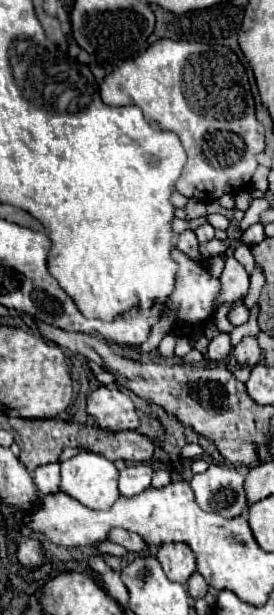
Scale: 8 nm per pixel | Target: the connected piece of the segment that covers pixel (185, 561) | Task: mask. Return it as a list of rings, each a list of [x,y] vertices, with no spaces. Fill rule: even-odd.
[[[164,543],[158,551],[158,561],[170,581],[186,585],[190,575],[196,571],[196,559],[186,543]]]

